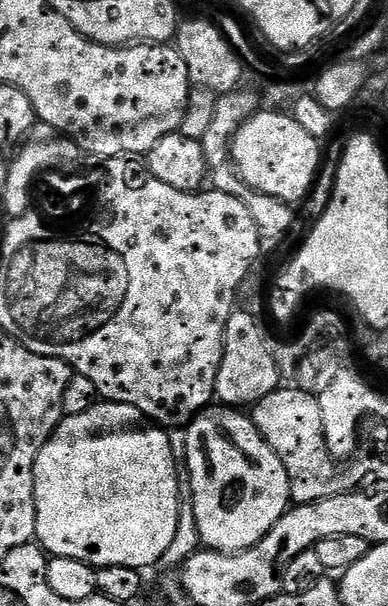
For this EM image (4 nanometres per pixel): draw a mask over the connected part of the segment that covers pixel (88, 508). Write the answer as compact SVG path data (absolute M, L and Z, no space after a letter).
M104 401L90 407L90 411L82 411L82 415L65 416L58 428L52 433L52 438L42 447L42 451L38 451L38 459L34 463L35 540L40 548L52 557L78 559L96 569L102 567L134 567L141 571L147 570L147 565L153 564L155 566L160 562L166 547L170 547L170 543L174 539L174 531L178 531L178 515L182 508L182 502L180 502L180 481L182 485L182 477L181 474L179 477L176 472L178 472L178 466L172 454L167 432L155 424L146 424L144 414L139 413L134 407L113 401Z

